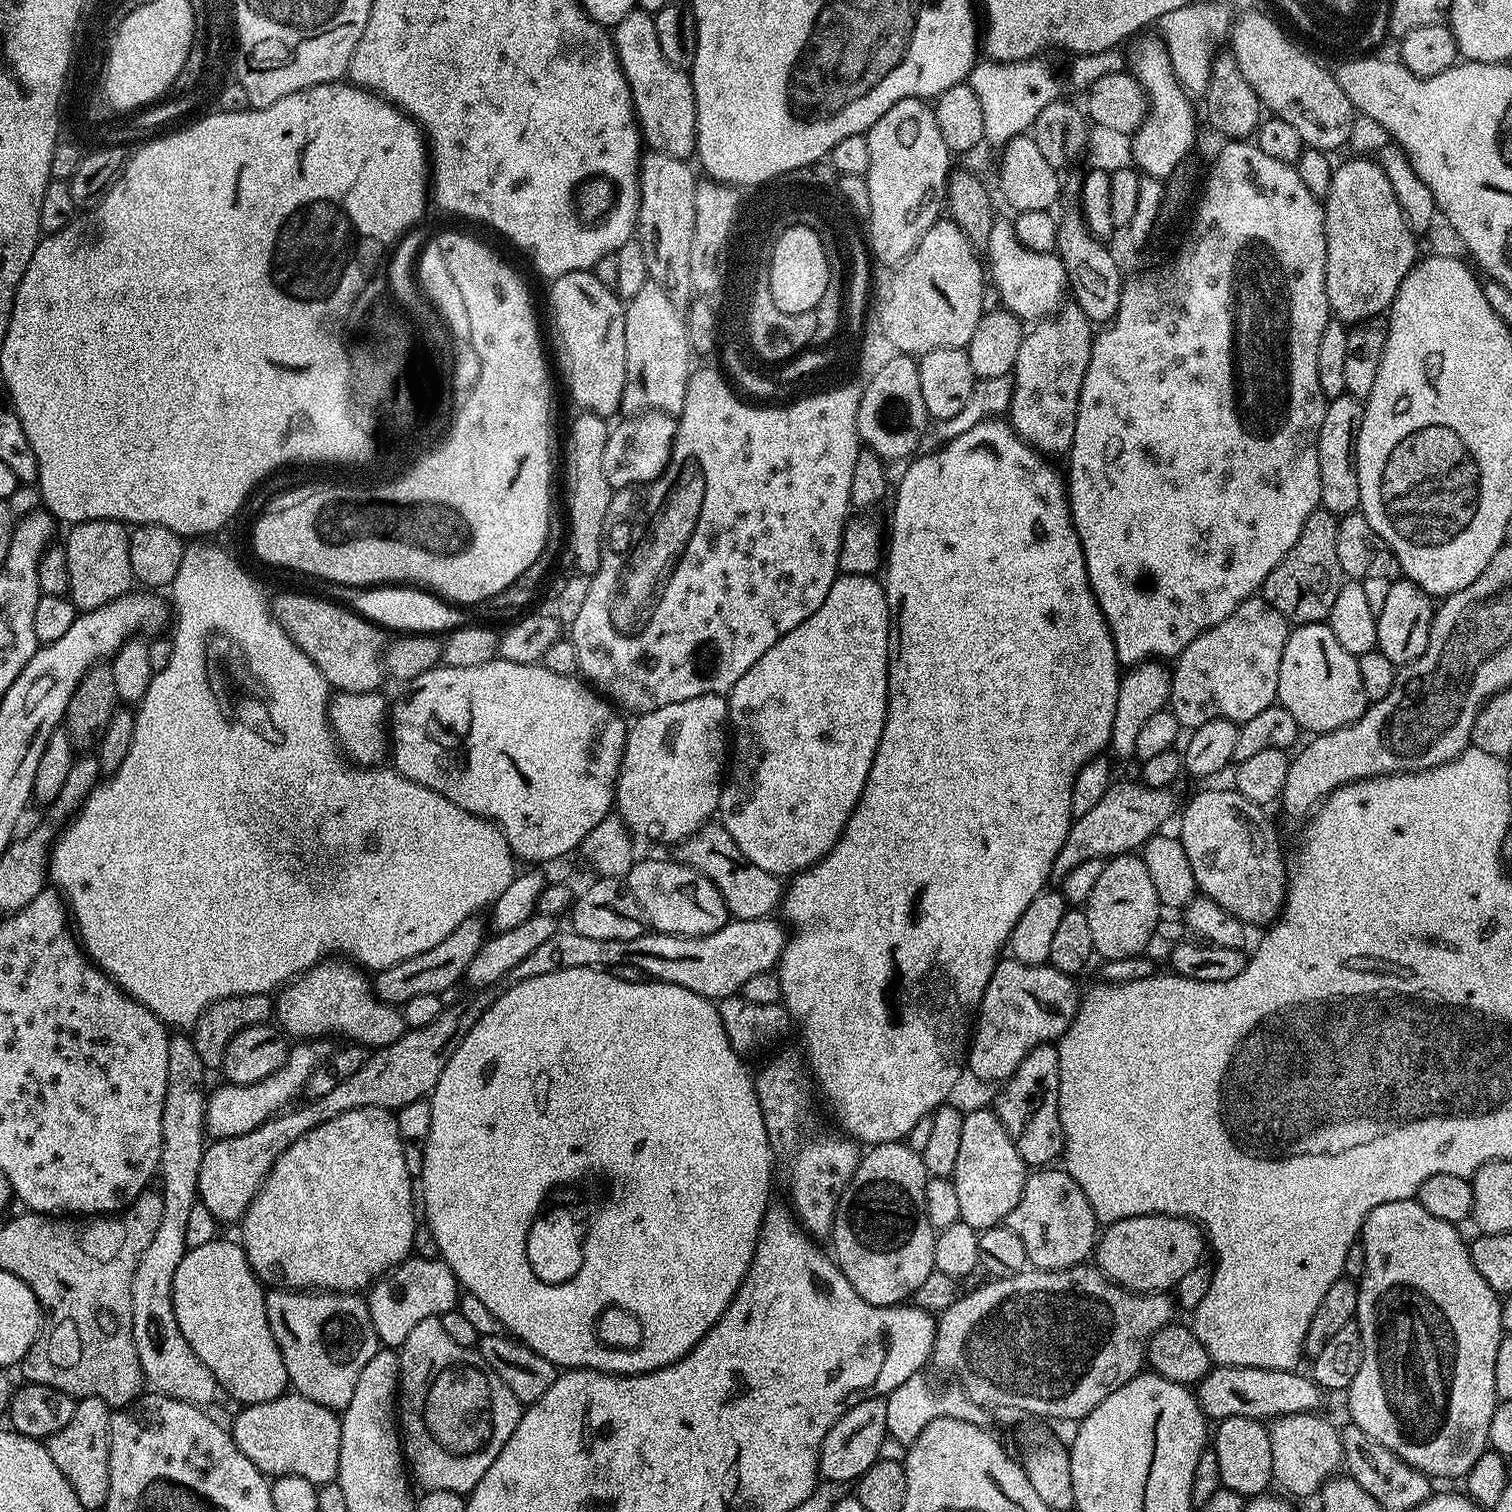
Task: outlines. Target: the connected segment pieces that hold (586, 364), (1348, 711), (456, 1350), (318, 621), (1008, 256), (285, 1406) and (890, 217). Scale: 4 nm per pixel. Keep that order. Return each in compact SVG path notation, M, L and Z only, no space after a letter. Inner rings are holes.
M595 271L571 272L555 277L552 284L552 312L564 339L564 352L568 355L568 384L576 399L577 409L593 412L596 416L612 418L620 412L620 399L626 382L626 326L624 309L619 296L609 285L598 282Z
M1324 622L1302 624L1289 631L1280 659L1276 694L1279 707L1285 708L1303 731L1305 728L1312 732L1308 734L1346 728L1363 716L1366 707L1360 661L1340 645Z
M440 1317L422 1318L418 1326L410 1330L406 1342L399 1345L400 1387L398 1389L398 1431L402 1437L402 1451L410 1476L421 1484L421 1489L450 1490L461 1494L471 1494L474 1486L482 1482L482 1474L494 1466L494 1458L502 1454L502 1446L510 1442L510 1434L518 1426L522 1415L522 1405L518 1398L490 1370L490 1366L480 1357L476 1348L458 1346L442 1330Z
M284 592L270 607L274 619L290 634L290 638L303 652L312 659L314 666L322 670L326 682L342 692L374 692L381 686L380 679L386 676L386 639L385 633L371 621L364 619L347 607L333 602L331 599L319 600L316 596L299 596L296 592Z
M1003 218L992 221L986 255L986 268L991 283L992 280L996 283L996 292L1004 303L1001 305L1007 311L1013 312L1022 322L1046 320L1060 311L1066 300L1064 292L1066 296L1070 285L1059 255L1026 250L1026 246L1018 242L1015 223Z
M285 1394L270 1402L249 1404L239 1410L241 1412L237 1414L236 1421L230 1424L232 1439L236 1441L238 1450L242 1450L242 1454L246 1454L246 1458L250 1458L250 1462L254 1462L254 1466L258 1466L265 1476L301 1476L317 1486L336 1480L342 1430L340 1416L333 1409L299 1394Z
M919 96L899 100L897 104L890 106L890 110L886 110L886 114L882 114L878 122L874 122L874 126L868 129L866 135L870 146L870 166L866 173L870 190L866 244L875 263L877 260L880 264L899 266L916 249L922 234L926 234L926 230L930 230L930 226L941 219L945 211L950 153L946 142L942 142L942 134L938 131L933 105Z

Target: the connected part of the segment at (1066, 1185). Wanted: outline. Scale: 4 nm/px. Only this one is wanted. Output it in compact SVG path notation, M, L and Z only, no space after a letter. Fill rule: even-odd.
M1044 1166L1033 1172L1036 1173L1025 1179L1022 1198L1010 1210L1006 1227L1022 1238L1028 1264L1033 1269L1074 1268L1085 1263L1098 1243L1098 1221L1086 1194L1082 1194L1078 1182L1063 1167Z

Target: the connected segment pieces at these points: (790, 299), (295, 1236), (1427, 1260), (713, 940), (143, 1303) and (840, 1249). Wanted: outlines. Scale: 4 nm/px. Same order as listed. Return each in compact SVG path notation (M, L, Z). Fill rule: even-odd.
M800 224L785 229L773 245L769 272L770 294L774 302L778 302L778 310L786 310L786 314L815 310L822 294L826 294L827 281L826 250L820 241L820 232Z
M359 1108L322 1122L285 1150L239 1225L244 1253L261 1284L280 1290L360 1294L409 1259L418 1227L418 1208L412 1205L414 1180L406 1170L404 1146L396 1117L389 1109Z
M1415 1198L1374 1206L1374 1210L1370 1210L1370 1214L1365 1218L1362 1229L1362 1243L1366 1250L1366 1270L1358 1280L1360 1293L1354 1321L1360 1327L1362 1362L1358 1366L1358 1374L1354 1374L1354 1382L1346 1389L1348 1412L1352 1415L1349 1417L1351 1423L1357 1424L1371 1440L1386 1446L1386 1450L1398 1454L1398 1458L1402 1462L1414 1466L1429 1478L1437 1478L1436 1476L1463 1478L1468 1475L1474 1462L1478 1462L1480 1455L1489 1447L1490 1422L1494 1418L1494 1410L1498 1403L1494 1374L1496 1373L1498 1346L1502 1335L1500 1326L1501 1297L1488 1285L1486 1278L1482 1278L1482 1274L1478 1274L1472 1261L1469 1245L1466 1240L1464 1244L1463 1238L1460 1237L1460 1230L1457 1225L1448 1224L1442 1218L1434 1218L1434 1214L1430 1214L1430 1210L1422 1207L1420 1201Z
M729 919L714 934L705 936L672 936L669 932L645 931L633 940L614 938L586 938L571 930L558 930L538 947L511 974L513 981L538 978L538 974L554 974L563 968L599 968L614 970L619 964L633 964L645 972L648 978L662 984L682 986L694 990L713 1002L721 1002L727 996L739 993L754 978L754 974L771 972L780 963L786 943L786 928L779 919L763 920Z
M172 1034L168 1037L168 1057L166 1058L166 1098L162 1102L162 1154L158 1169L158 1180L164 1185L158 1188L162 1198L162 1218L154 1239L142 1258L138 1258L138 1270L134 1270L134 1282L130 1282L130 1302L134 1322L134 1346L138 1350L140 1365L145 1381L152 1384L157 1393L173 1396L187 1404L208 1406L218 1393L214 1374L190 1350L190 1342L178 1330L178 1318L174 1318L172 1283L174 1270L182 1262L186 1246L186 1226L190 1223L190 1210L198 1202L198 1170L206 1147L204 1131L204 1111L208 1105L206 1088L204 1092L206 1069L198 1050L194 1050L191 1035Z
M907 1143L874 1144L861 1155L859 1166L854 1170L854 1174L850 1178L846 1190L840 1196L840 1201L834 1214L834 1222L832 1223L830 1243L832 1243L833 1249L831 1248L831 1251L834 1253L835 1262L842 1270L842 1274L846 1274L850 1286L854 1286L856 1293L863 1300L870 1302L874 1306L891 1308L893 1306L903 1305L905 1301L915 1294L918 1286L922 1286L922 1282L926 1282L926 1278L930 1278L930 1274L936 1267L936 1263L934 1262L934 1246L936 1245L937 1229L932 1228L926 1218L926 1182L928 1181L928 1177L929 1174L922 1162L920 1153L908 1148Z

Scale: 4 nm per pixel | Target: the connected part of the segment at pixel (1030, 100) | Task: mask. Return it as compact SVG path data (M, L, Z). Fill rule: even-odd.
M1029 58L1014 63L982 60L973 65L967 83L981 105L985 143L1003 147L1016 136L1027 133L1036 116L1059 97L1060 84L1053 72L1039 59Z

